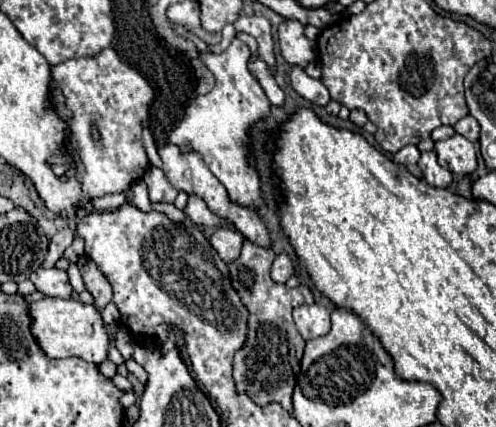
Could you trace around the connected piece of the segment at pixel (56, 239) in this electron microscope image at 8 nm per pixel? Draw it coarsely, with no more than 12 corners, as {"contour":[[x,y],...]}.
{"contour":[[71,227],[57,231],[49,241],[43,267],[55,261],[73,241]]}

